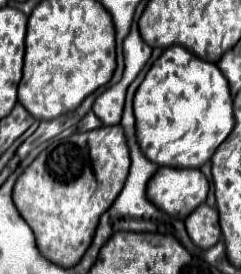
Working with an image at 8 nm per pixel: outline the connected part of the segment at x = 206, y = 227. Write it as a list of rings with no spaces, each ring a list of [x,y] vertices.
[[[205,203],[199,205],[185,219],[185,227],[187,227],[191,241],[201,249],[213,247],[221,237],[221,229],[219,229],[219,221],[217,221],[217,209],[209,207]]]

